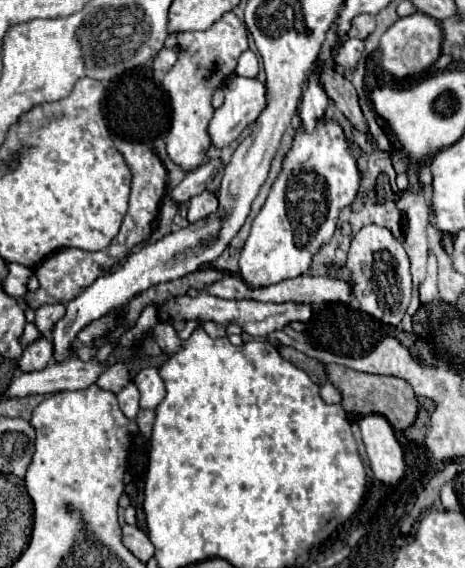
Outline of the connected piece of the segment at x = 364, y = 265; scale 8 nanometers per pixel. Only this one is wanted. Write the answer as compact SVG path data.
M362 227L352 239L346 267L350 271L352 295L358 301L358 307L372 317L396 327L402 321L412 295L410 261L402 243L386 227Z

